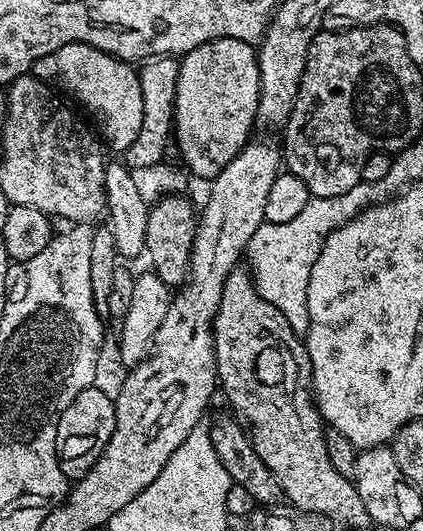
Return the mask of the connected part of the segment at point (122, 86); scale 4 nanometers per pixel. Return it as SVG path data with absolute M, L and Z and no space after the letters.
M67 44L54 50L54 54L46 54L46 58L38 58L38 62L34 62L31 75L37 76L44 84L59 90L65 97L73 96L92 115L91 123L99 139L107 147L109 144L116 154L124 153L132 145L134 138L138 138L138 129L142 127L142 86L137 69L129 61L119 60L118 57L106 54L94 46Z

